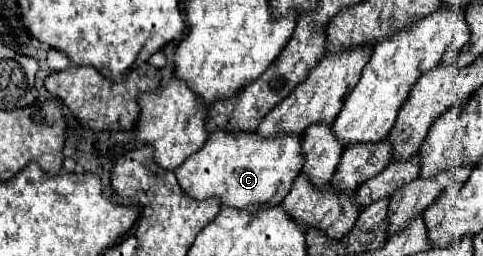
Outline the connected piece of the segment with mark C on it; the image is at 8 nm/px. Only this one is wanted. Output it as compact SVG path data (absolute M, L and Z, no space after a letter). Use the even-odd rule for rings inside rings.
M215 131L205 141L203 149L193 153L181 167L175 169L175 177L193 199L217 197L221 207L251 209L253 205L281 203L293 185L293 177L301 173L301 137L279 135L273 139L261 139L257 133L225 133Z

